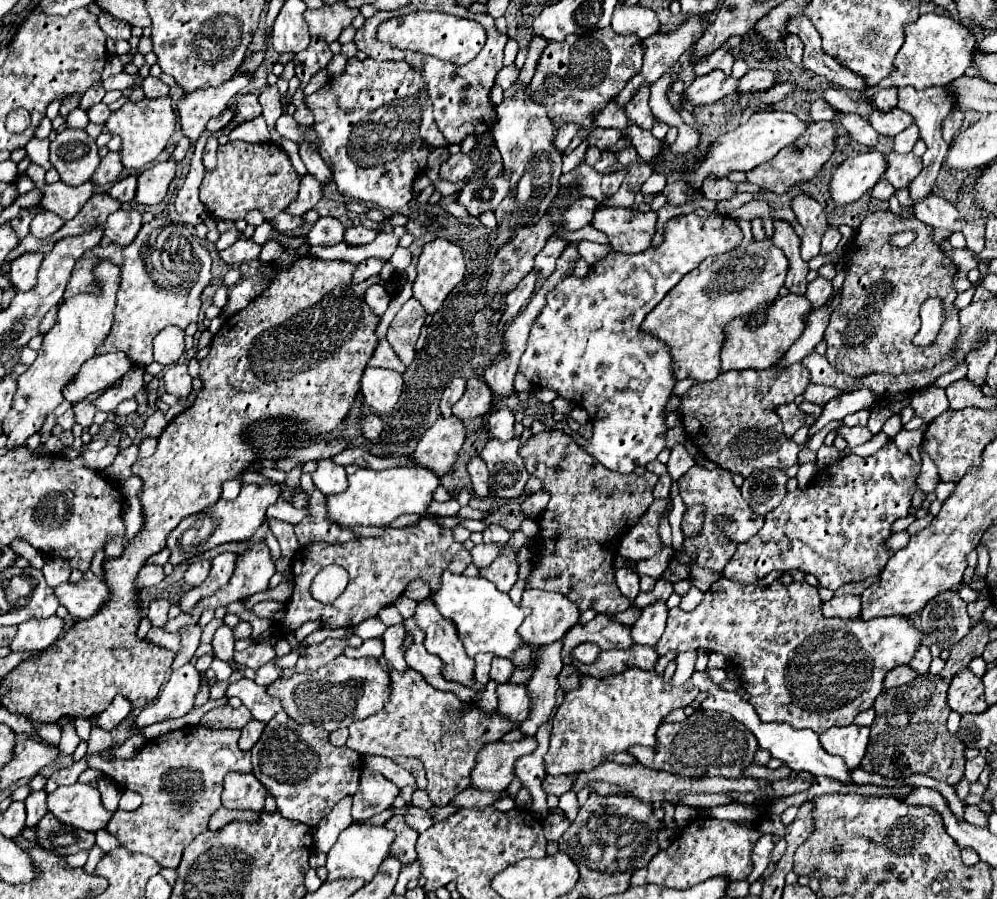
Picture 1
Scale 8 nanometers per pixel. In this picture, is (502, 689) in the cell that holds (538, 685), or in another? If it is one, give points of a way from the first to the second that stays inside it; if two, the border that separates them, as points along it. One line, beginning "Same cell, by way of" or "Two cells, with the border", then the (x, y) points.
Two cells, with the border (516, 725), (527, 719), (530, 709), (534, 705), (534, 699), (527, 685)

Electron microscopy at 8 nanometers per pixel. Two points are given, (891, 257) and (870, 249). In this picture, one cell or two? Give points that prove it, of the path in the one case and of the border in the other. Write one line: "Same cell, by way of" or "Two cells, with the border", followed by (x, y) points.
Same cell, by way of (880, 257)

